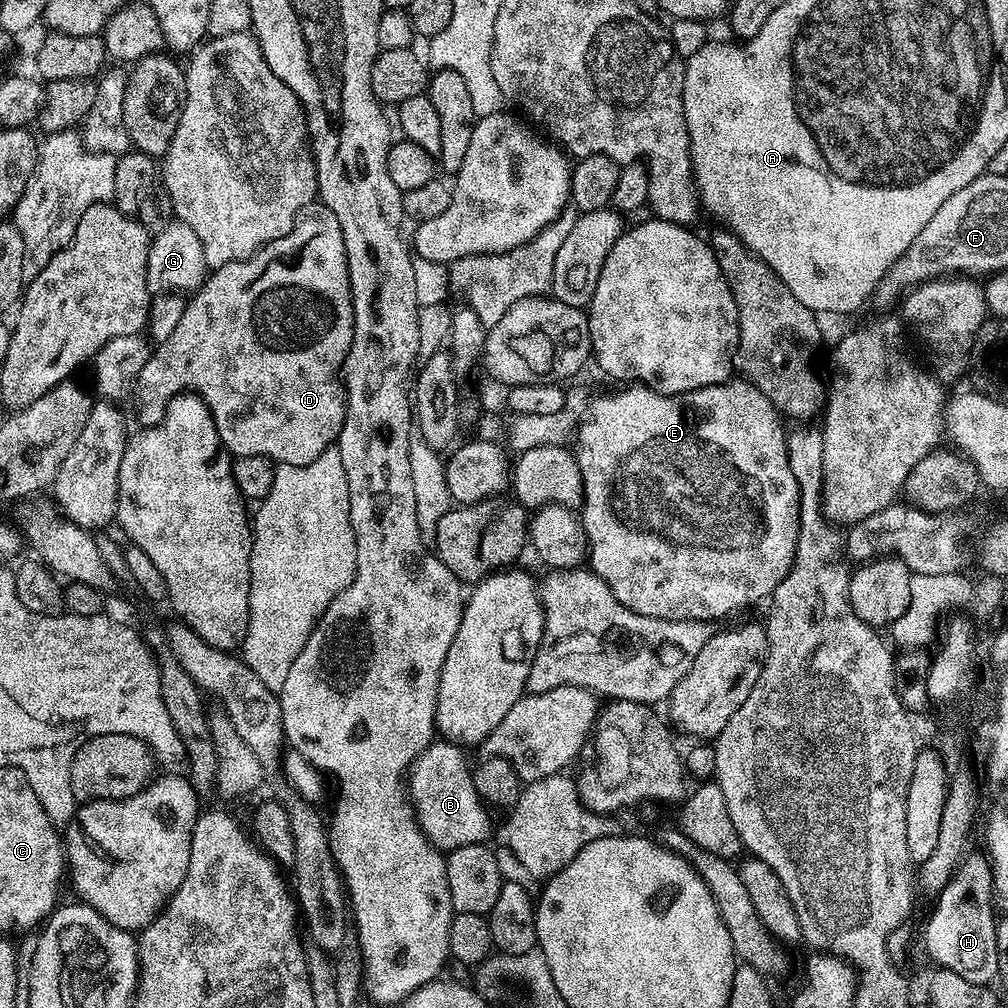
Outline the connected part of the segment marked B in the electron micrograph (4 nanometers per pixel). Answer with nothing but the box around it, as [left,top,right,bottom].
[410,740,490,852]

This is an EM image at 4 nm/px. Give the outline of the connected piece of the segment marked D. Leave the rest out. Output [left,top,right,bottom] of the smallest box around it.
[134,202,354,466]

